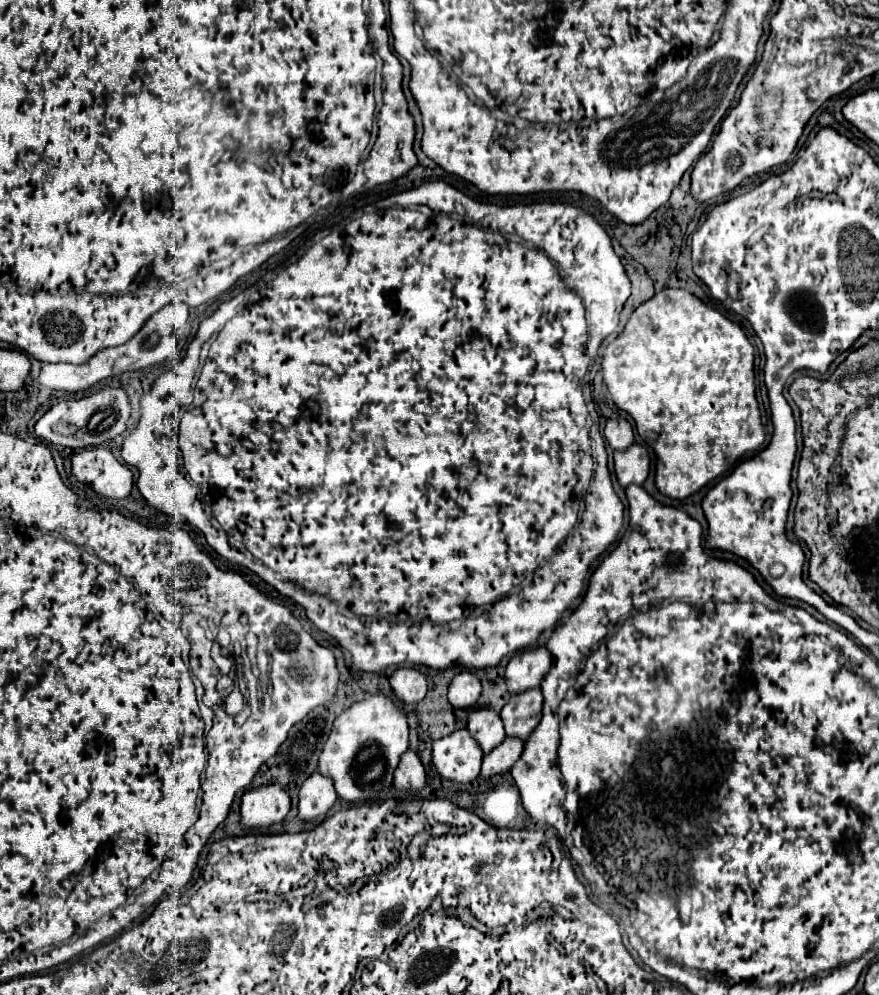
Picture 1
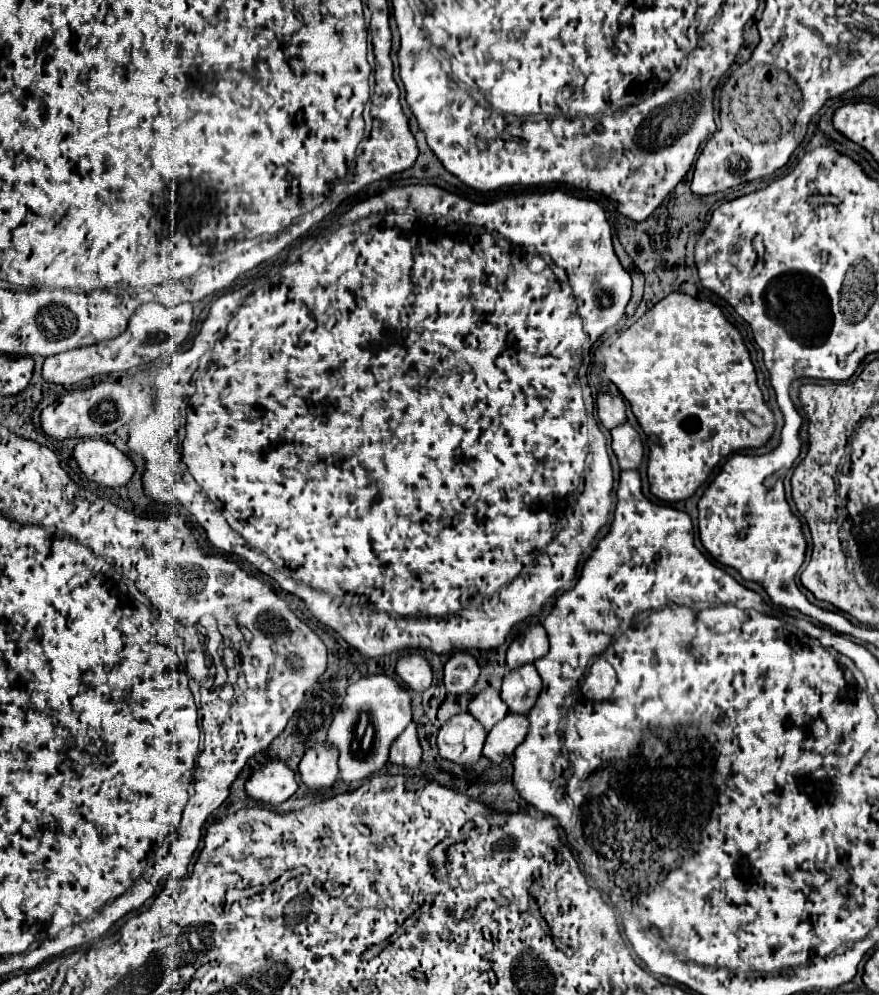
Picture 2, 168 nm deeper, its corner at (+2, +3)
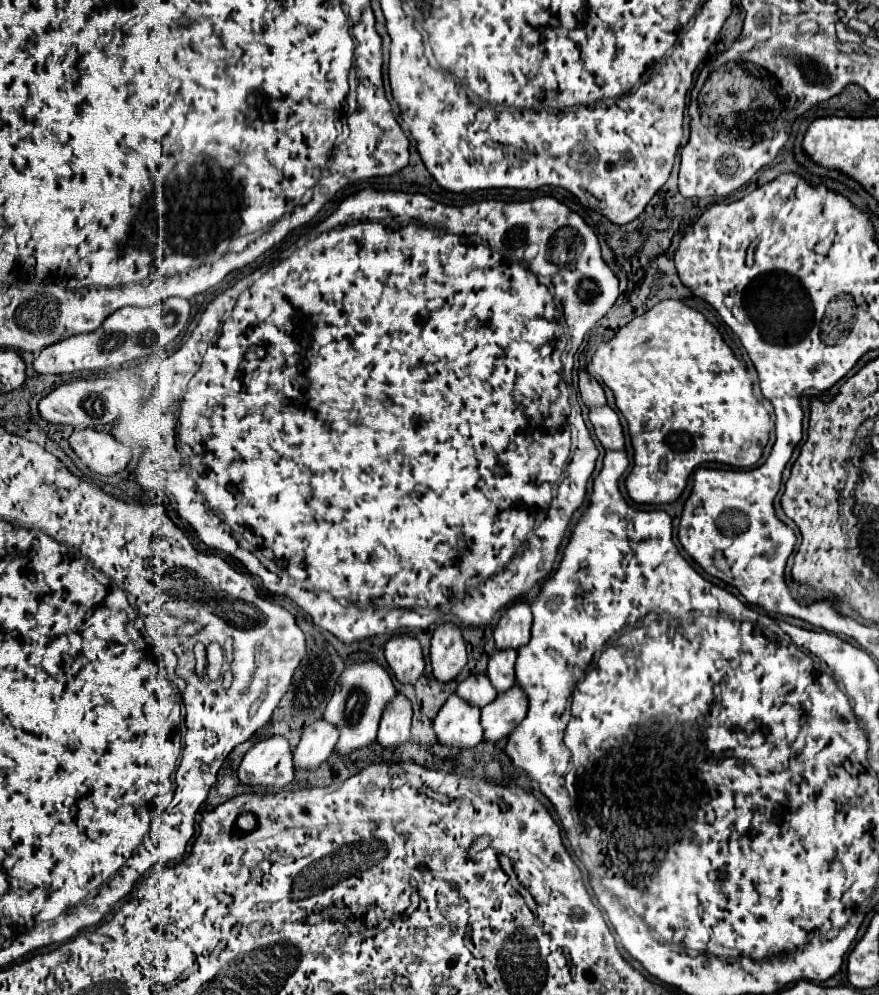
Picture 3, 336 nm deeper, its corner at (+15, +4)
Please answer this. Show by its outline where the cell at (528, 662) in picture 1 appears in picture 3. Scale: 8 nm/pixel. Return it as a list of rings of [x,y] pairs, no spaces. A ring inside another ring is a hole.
[[[528,602],[512,604],[498,620],[494,630],[496,648],[520,648],[530,640],[532,610]]]

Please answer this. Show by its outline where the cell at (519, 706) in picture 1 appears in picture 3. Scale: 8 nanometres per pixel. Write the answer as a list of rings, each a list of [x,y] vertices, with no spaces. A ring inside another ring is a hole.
[[[506,648],[506,650],[496,650],[490,660],[488,660],[488,678],[494,684],[498,692],[506,692],[514,682],[514,664],[516,664],[516,650]]]

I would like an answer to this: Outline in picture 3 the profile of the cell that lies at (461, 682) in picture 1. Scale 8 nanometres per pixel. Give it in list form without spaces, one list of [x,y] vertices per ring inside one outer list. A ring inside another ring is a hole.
[[[448,622],[440,624],[432,634],[430,662],[436,680],[450,682],[466,666],[466,642],[460,626]]]

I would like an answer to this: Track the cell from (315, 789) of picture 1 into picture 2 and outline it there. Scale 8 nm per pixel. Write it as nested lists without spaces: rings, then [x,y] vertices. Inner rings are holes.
[[[325,741],[313,745],[305,751],[301,763],[299,763],[301,781],[307,785],[307,789],[317,791],[321,787],[333,787],[337,781],[337,749],[329,747]]]

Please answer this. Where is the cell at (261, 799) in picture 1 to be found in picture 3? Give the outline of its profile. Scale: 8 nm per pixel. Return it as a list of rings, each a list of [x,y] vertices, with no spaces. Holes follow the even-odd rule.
[[[270,736],[256,742],[238,766],[238,778],[246,786],[284,788],[294,778],[292,748],[284,736]]]

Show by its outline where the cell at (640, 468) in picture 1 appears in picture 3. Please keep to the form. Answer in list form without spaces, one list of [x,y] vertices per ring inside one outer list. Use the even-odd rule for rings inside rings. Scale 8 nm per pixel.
[[[608,404],[590,408],[590,422],[594,424],[594,432],[606,450],[624,448],[624,434],[622,434],[620,418]]]

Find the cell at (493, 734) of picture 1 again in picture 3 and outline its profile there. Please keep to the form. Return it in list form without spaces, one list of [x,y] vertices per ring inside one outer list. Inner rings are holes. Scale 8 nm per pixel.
[[[470,674],[466,680],[462,680],[456,688],[456,694],[462,696],[466,702],[484,708],[496,698],[496,688],[492,688],[486,674]]]

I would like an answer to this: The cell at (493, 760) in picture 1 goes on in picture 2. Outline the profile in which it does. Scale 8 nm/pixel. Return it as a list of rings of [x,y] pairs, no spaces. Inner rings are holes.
[[[507,713],[507,717],[499,721],[487,735],[483,755],[491,763],[503,763],[515,751],[515,747],[525,739],[527,727],[529,727],[527,717]]]

